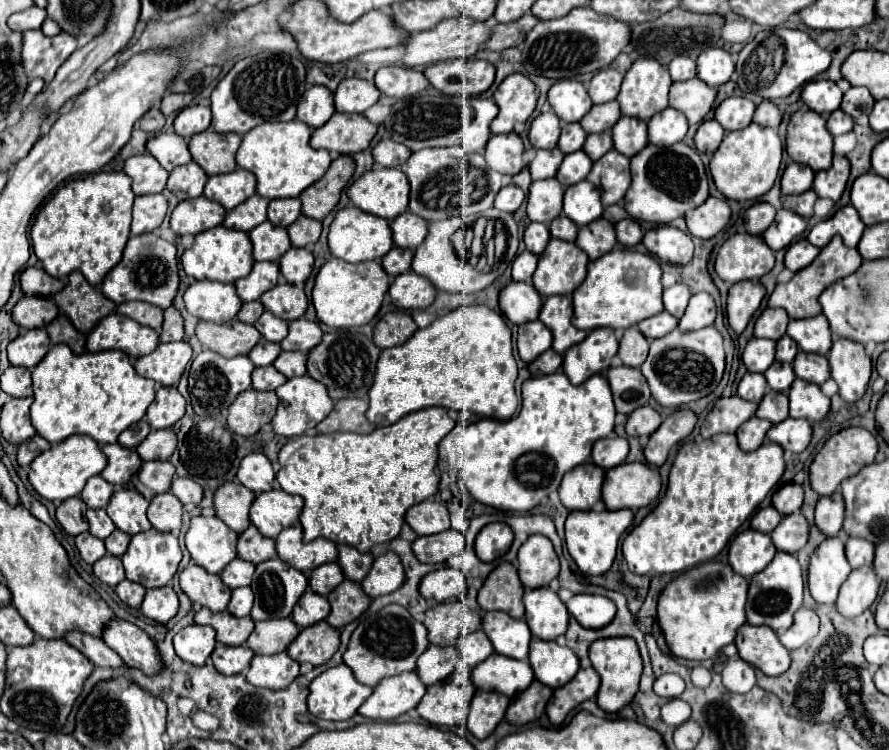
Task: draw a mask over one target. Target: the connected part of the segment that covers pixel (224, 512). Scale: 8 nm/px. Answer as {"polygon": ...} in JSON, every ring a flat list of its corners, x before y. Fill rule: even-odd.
{"polygon":[[230,482,218,486,214,492,214,508,216,516,230,526,234,532,244,532,250,526,248,508,254,502,254,492,242,486,240,482]]}

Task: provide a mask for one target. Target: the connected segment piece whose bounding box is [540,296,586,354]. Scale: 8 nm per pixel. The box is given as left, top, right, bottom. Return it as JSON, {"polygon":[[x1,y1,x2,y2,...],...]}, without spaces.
{"polygon":[[570,296,544,298,544,306,540,310,540,320,550,328,552,336,554,336,552,348,558,354,564,354,570,346,574,346,586,338,586,332,574,328,570,318,572,318,572,298]]}

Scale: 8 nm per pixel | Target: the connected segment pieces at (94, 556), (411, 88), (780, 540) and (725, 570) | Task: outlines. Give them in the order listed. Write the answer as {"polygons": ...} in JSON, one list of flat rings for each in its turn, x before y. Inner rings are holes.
{"polygons":[[[82,532,76,538,76,548,80,552,80,558,86,564,94,564,96,560,100,560,106,554,106,546,100,538,94,538,90,532]],[[386,66,376,72,376,86,382,94,394,98,406,98,422,92,428,86,426,76,414,68]],[[800,512,782,516,778,528,774,528,774,532,770,534,776,550,788,552,788,554,796,554,800,548,804,548,804,544,808,542,808,522]],[[722,562,700,564,668,582,658,598,656,620,664,632,670,652,684,660,714,658,722,646,734,642,736,630,746,624,746,594,748,580,736,574,730,564]]]}

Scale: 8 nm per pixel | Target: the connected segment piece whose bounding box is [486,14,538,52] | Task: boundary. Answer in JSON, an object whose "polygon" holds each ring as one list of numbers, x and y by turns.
{"polygon":[[526,14,522,16,522,20,516,20,514,24,496,24,492,30,492,38,486,42,486,48,488,50,496,50,496,52,502,52,506,48,512,48,512,46,520,46,526,38,526,34,538,24,536,16,534,14]]}

